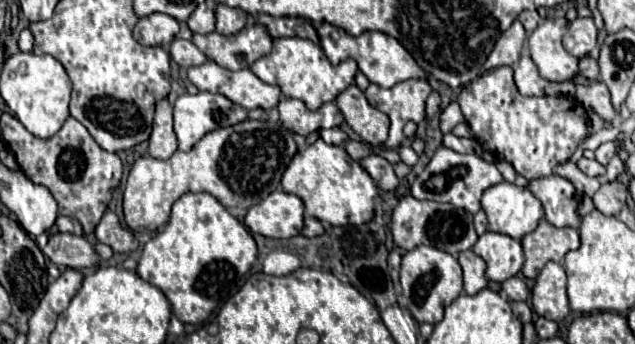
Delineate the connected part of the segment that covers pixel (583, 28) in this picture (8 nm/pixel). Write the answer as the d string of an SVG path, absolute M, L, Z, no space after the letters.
M576 17L570 25L568 31L562 39L562 45L566 47L566 51L574 57L582 57L588 55L594 47L596 47L596 37L598 37L598 29L594 25L592 17Z

